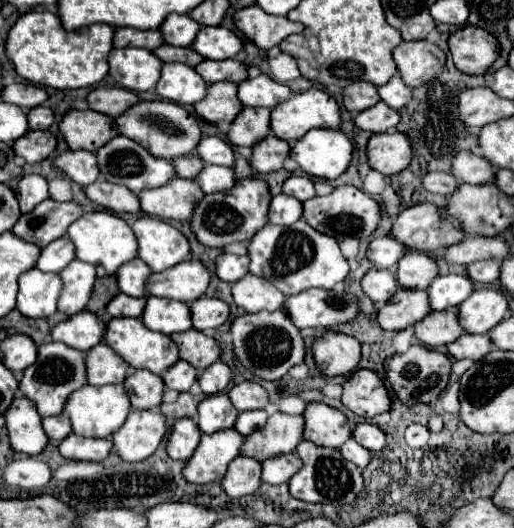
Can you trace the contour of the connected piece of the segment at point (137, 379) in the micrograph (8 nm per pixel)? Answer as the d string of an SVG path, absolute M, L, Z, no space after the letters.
M135 371L123 383L133 409L155 409L161 405L163 379L151 371Z

